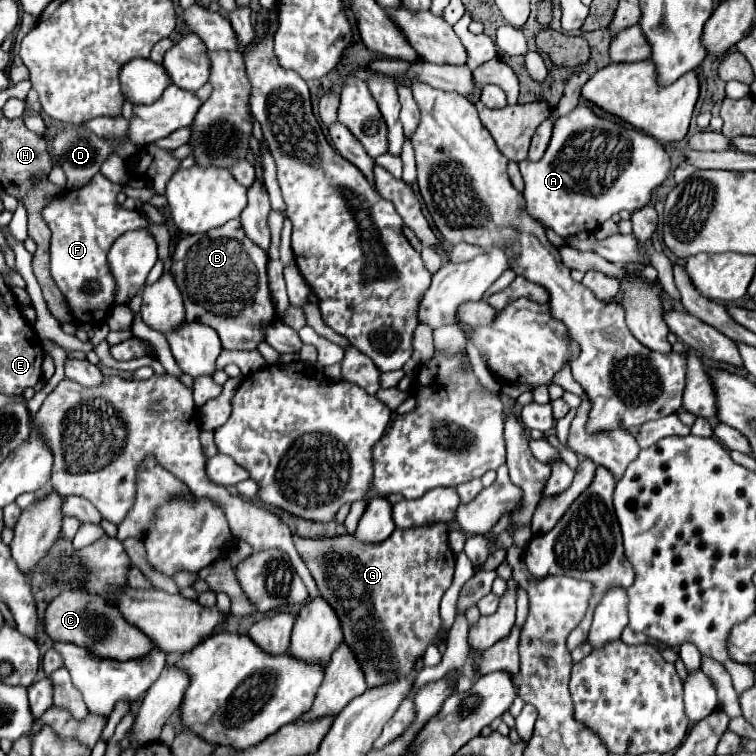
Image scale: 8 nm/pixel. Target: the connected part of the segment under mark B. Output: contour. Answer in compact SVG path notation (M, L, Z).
M231 220L229 224L223 224L209 232L189 234L181 238L173 252L171 272L175 274L179 290L183 294L187 322L211 326L219 334L223 350L255 350L261 342L265 342L265 326L277 316L267 284L267 262L267 254L251 238L247 238L239 220Z

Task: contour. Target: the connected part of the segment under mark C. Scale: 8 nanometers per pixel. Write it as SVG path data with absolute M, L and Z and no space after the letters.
M63 590L45 610L45 632L53 642L71 642L83 646L97 656L113 658L113 660L133 660L145 656L149 648L155 648L147 636L137 632L139 628L127 624L121 618L121 612L115 606L109 606L103 596L87 594L87 592L67 592Z

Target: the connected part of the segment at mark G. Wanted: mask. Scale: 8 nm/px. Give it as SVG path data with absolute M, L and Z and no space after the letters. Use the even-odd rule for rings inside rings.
M435 524L431 528L411 528L411 532L395 528L395 532L383 540L383 544L363 544L355 540L355 534L333 538L293 536L293 544L315 578L321 596L331 604L341 622L343 642L353 650L357 662L361 664L367 688L409 678L415 660L425 654L427 646L439 646L447 640L439 616L439 602L453 582L455 568L455 554L449 548L447 534L447 524Z

